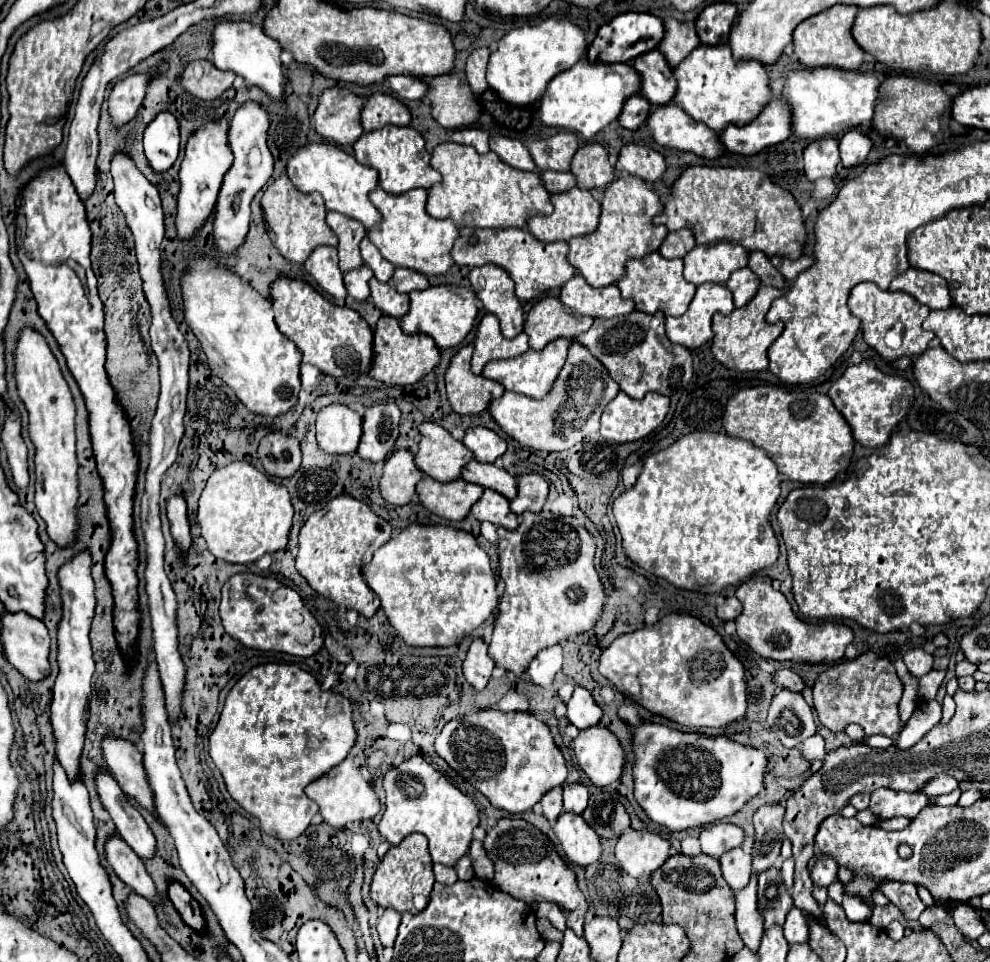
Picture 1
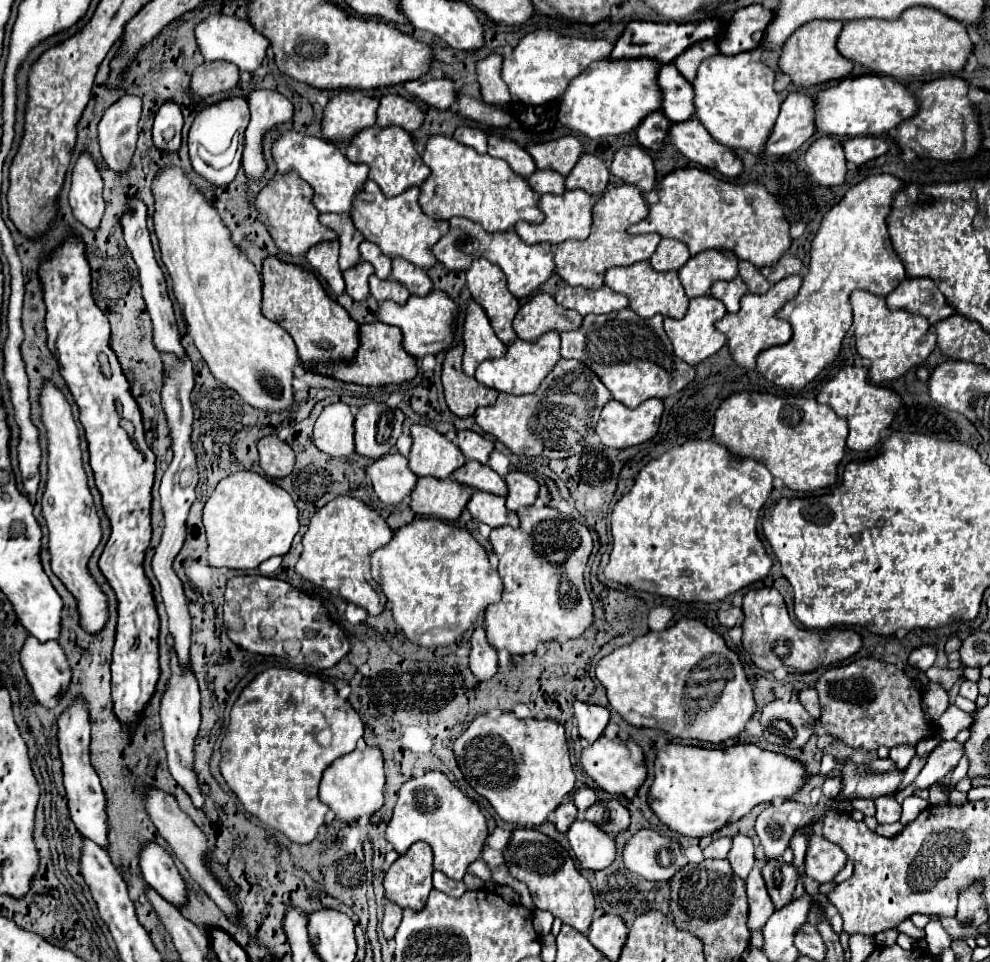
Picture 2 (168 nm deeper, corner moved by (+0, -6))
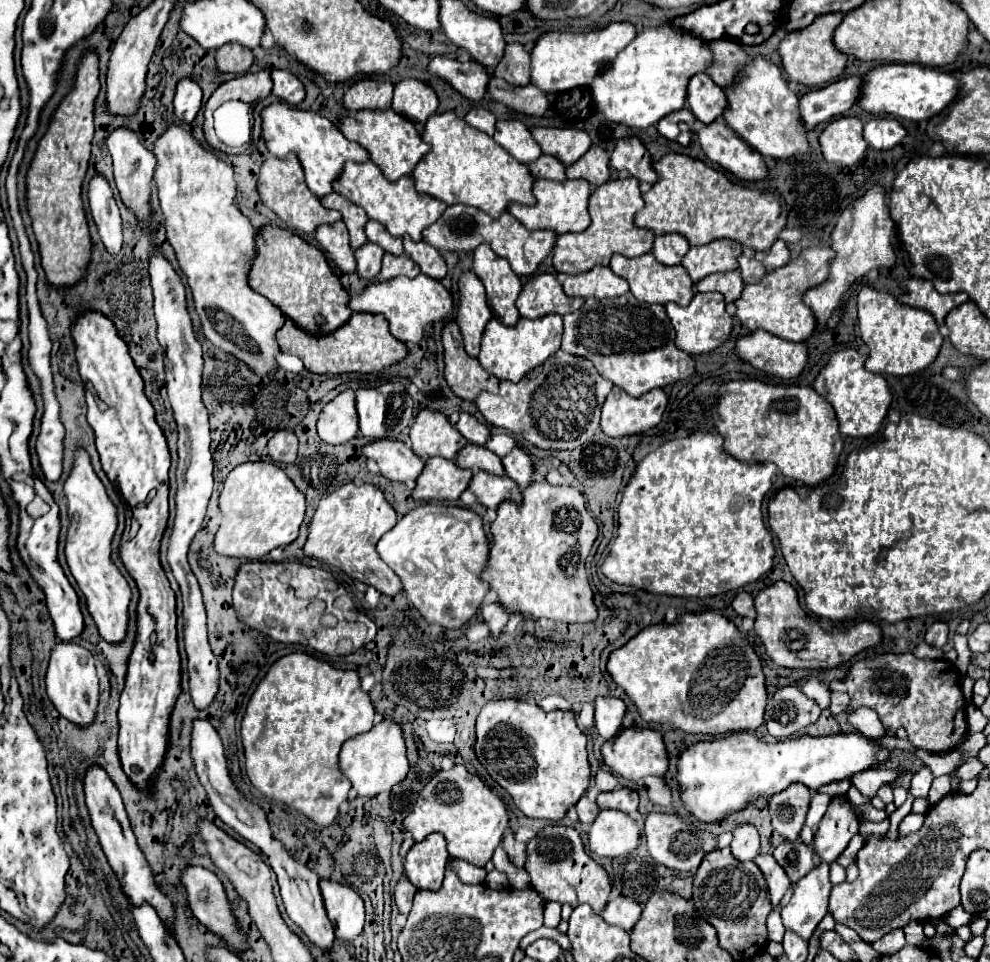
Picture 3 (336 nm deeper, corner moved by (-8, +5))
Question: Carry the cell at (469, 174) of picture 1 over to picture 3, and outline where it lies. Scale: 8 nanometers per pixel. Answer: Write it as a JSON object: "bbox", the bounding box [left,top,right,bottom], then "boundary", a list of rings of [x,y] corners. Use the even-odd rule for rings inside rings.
{"bbox":[413,111,537,219],"boundary":[[[449,111],[429,117],[421,137],[431,145],[431,153],[427,153],[413,171],[417,191],[427,193],[447,205],[465,203],[477,207],[493,219],[499,219],[509,209],[509,203],[535,205],[537,199],[531,191],[535,179],[531,177],[529,167],[509,155],[487,133],[465,125],[465,121],[455,113]]]}

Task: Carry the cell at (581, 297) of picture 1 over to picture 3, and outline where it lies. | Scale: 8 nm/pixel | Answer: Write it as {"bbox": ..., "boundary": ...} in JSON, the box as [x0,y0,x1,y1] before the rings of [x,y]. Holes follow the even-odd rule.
{"bbox":[563,267,629,299],"boundary":[[[593,267],[591,271],[581,275],[567,275],[563,279],[563,291],[569,297],[605,299],[605,297],[619,297],[627,293],[629,285],[623,277],[615,275],[609,267]]]}

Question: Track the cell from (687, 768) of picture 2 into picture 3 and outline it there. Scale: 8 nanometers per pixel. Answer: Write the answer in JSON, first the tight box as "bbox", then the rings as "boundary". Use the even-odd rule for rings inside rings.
{"bbox":[677,733,887,823],"boundary":[[[731,733],[713,741],[697,741],[679,753],[677,781],[685,809],[703,823],[715,823],[741,811],[759,797],[771,797],[791,783],[803,783],[811,791],[821,785],[847,779],[887,759],[887,749],[873,745],[859,733],[839,733],[827,737],[795,737],[765,743],[751,733]]]}

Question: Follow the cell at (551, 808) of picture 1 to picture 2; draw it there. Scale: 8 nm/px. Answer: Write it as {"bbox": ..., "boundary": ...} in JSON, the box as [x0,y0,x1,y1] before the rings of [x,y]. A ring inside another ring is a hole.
{"bbox":[555,798,579,834],"boundary":[[[565,798],[563,804],[555,810],[555,818],[557,818],[557,824],[555,824],[557,830],[565,834],[569,830],[569,826],[573,824],[573,820],[579,818],[579,810],[577,810],[577,806],[569,798]]]}

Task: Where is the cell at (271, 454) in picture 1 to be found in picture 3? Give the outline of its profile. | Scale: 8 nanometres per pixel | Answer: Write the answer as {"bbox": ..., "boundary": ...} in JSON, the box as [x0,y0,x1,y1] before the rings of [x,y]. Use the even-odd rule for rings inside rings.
{"bbox":[267,431,297,463],"boundary":[[[277,431],[267,445],[267,455],[275,463],[293,463],[297,459],[297,437],[293,431]]]}

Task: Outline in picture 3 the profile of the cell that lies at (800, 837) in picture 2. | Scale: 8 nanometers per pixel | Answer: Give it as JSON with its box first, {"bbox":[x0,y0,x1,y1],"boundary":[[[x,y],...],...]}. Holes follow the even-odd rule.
{"bbox":[805,793,831,829],"boundary":[[[815,793],[813,795],[811,807],[809,807],[809,813],[807,813],[807,821],[805,821],[811,829],[815,829],[815,825],[821,821],[821,817],[825,815],[829,803],[831,803],[829,795],[825,795],[825,793]]]}

